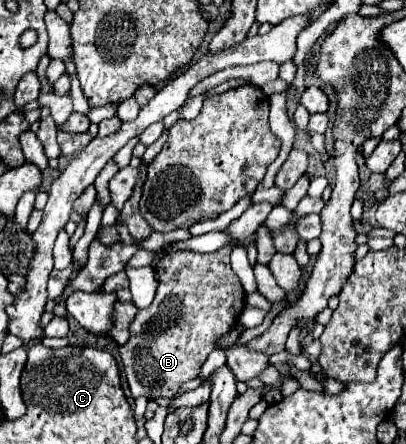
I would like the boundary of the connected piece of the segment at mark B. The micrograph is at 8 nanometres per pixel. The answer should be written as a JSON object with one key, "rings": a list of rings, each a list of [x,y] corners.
{"rings":[[[221,247],[211,255],[175,251],[175,253],[167,253],[159,261],[157,295],[147,309],[141,309],[135,315],[129,327],[131,337],[125,345],[119,347],[133,399],[139,399],[143,395],[147,399],[175,397],[185,381],[199,377],[201,365],[207,361],[209,353],[219,347],[219,339],[239,323],[239,315],[245,309],[245,291],[239,277],[231,269],[229,255],[231,255],[231,249]]]}

